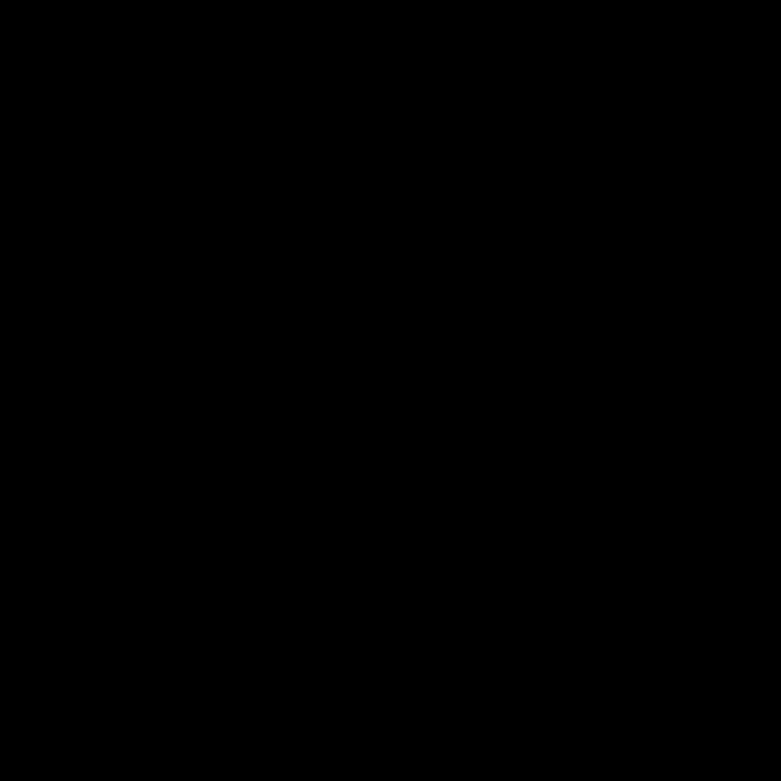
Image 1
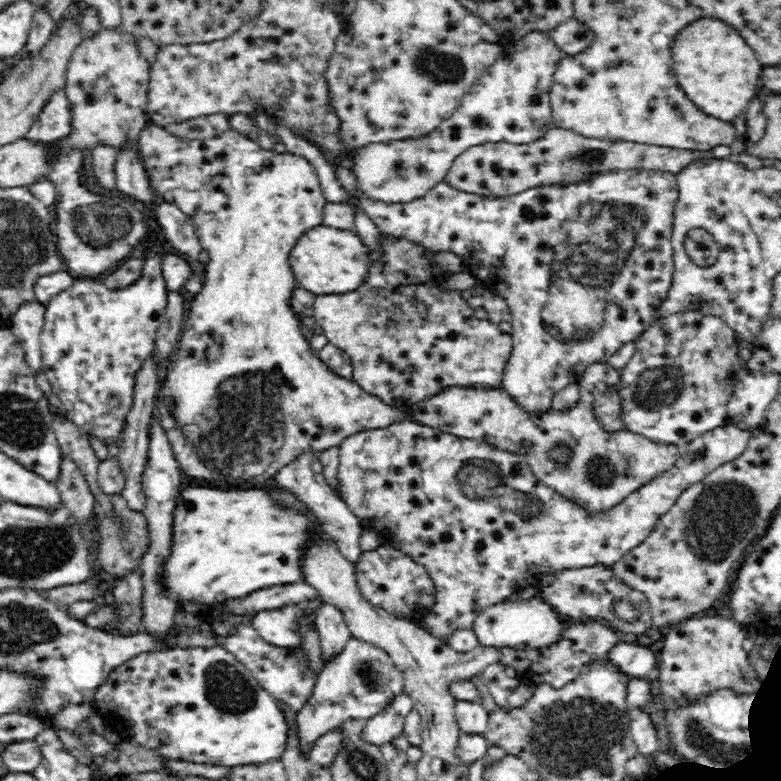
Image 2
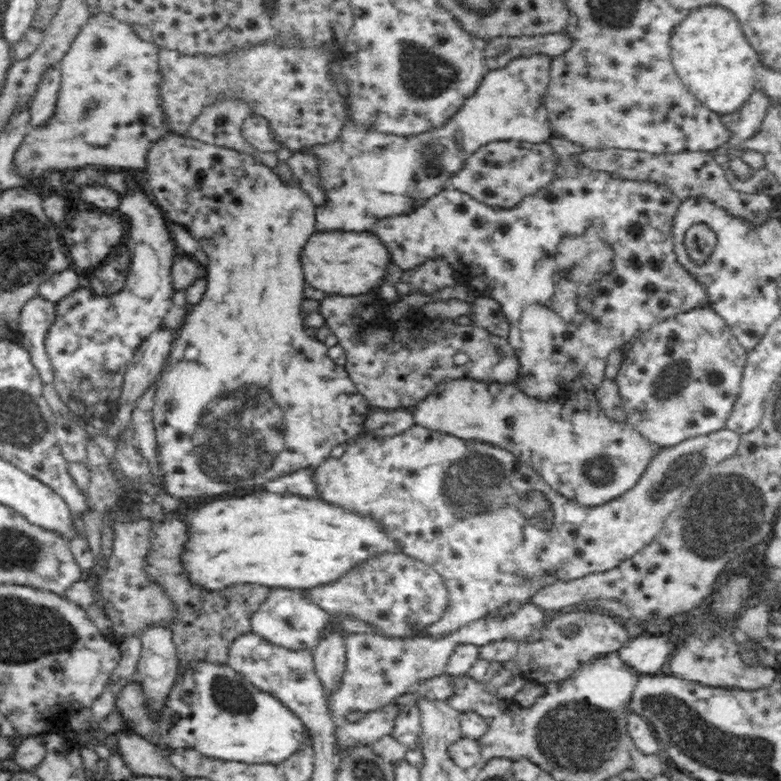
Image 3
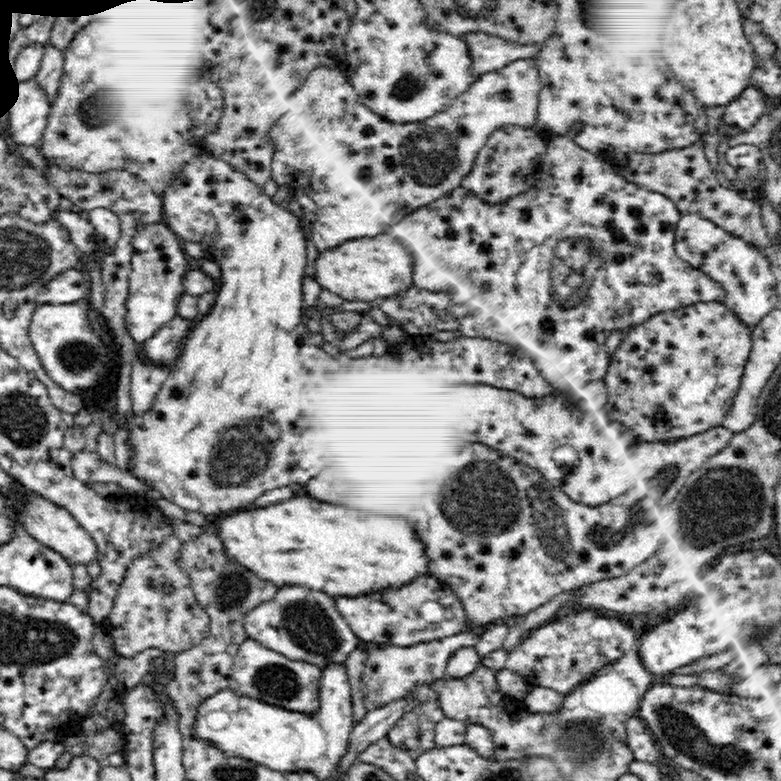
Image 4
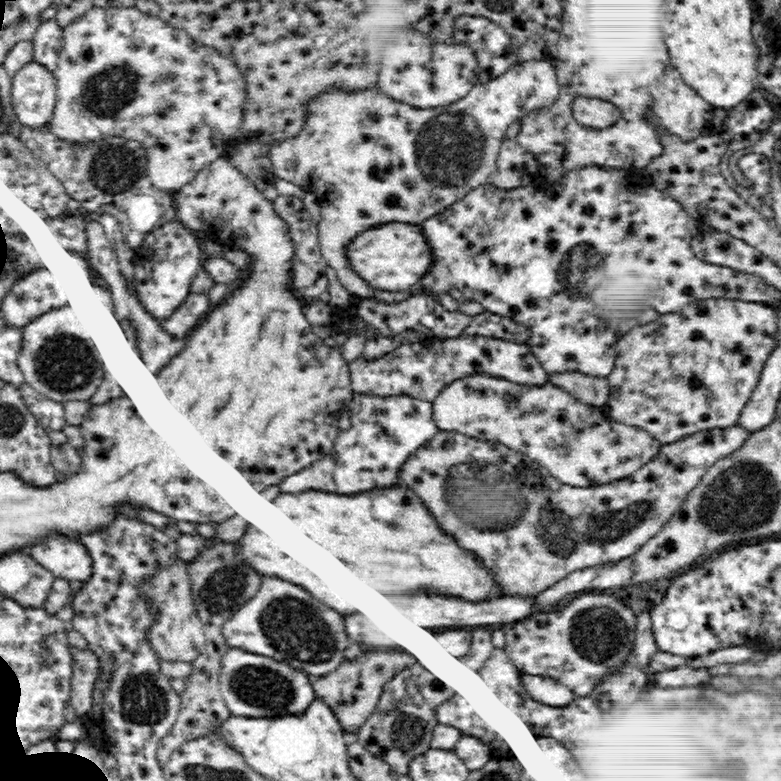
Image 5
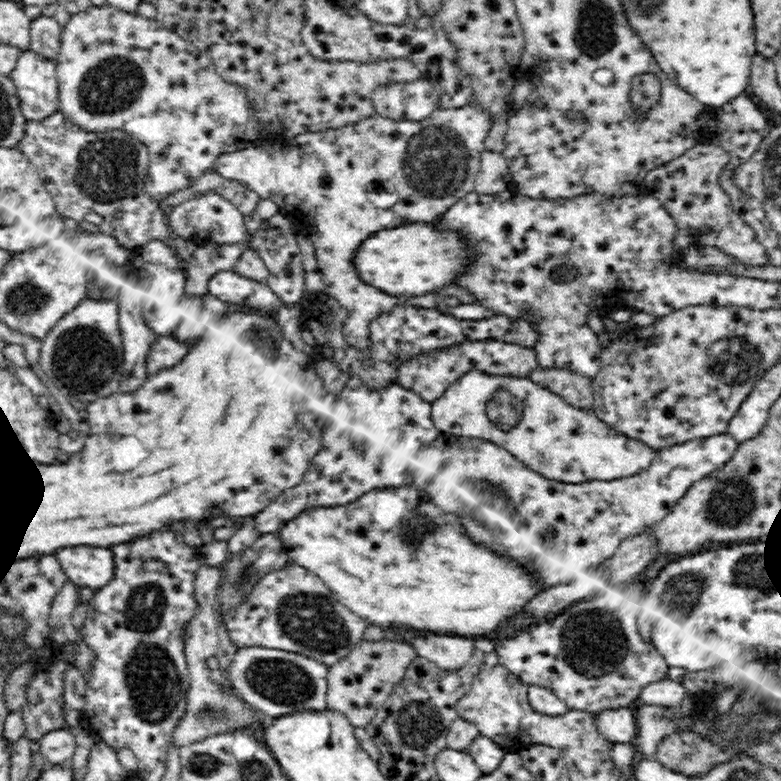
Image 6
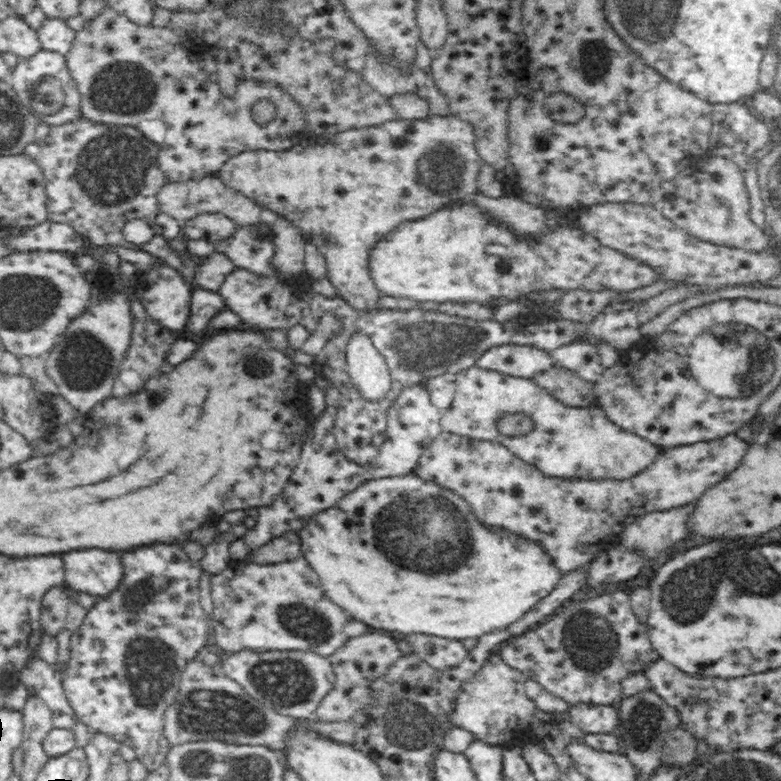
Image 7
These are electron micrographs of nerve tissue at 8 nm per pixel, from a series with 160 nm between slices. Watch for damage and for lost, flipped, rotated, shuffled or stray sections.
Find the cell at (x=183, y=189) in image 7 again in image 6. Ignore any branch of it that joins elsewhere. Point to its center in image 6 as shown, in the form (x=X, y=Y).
(x=246, y=200)

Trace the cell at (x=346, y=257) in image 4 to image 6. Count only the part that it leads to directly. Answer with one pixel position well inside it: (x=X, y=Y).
(x=411, y=261)

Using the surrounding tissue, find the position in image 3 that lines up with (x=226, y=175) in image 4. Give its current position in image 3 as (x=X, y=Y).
(x=222, y=170)

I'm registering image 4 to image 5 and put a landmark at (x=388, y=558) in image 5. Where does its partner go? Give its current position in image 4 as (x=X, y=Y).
(x=385, y=570)

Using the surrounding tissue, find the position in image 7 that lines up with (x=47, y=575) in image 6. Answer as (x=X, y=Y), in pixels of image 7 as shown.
(x=43, y=573)

